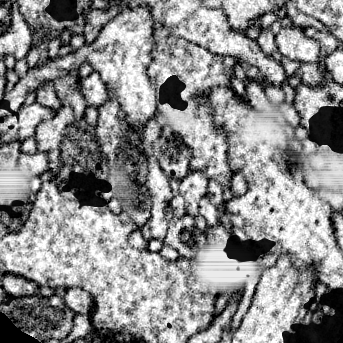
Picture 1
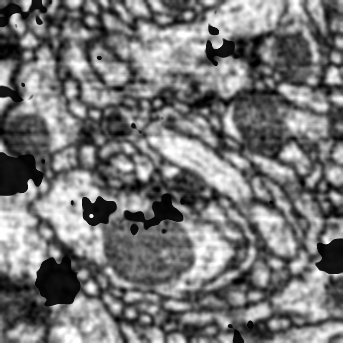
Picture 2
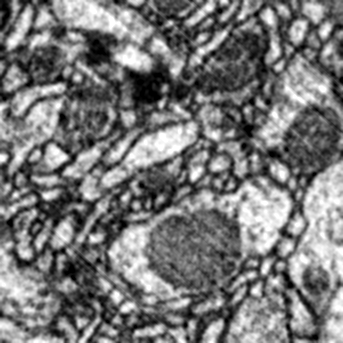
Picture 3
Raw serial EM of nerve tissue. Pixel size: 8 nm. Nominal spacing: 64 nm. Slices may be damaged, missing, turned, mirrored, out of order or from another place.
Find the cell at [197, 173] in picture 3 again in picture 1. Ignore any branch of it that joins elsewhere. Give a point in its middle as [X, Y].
[194, 188]

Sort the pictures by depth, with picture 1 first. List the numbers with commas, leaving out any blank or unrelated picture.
1, 2, 3

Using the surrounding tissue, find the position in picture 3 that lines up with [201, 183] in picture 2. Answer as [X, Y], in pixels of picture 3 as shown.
[141, 183]

